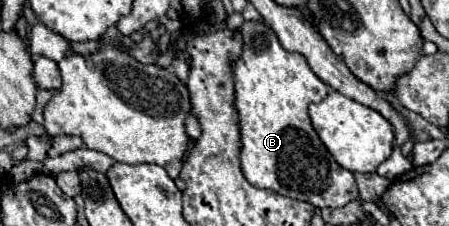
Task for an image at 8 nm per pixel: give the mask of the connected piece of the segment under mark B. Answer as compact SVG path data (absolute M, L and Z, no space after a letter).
M261 20L243 22L243 52L235 64L235 106L241 126L241 168L245 178L255 188L273 190L281 196L297 198L313 204L315 208L339 208L359 198L353 172L341 168L329 154L321 138L311 126L307 106L321 102L327 96L327 84L321 82L309 68L303 54L287 52L275 32Z

